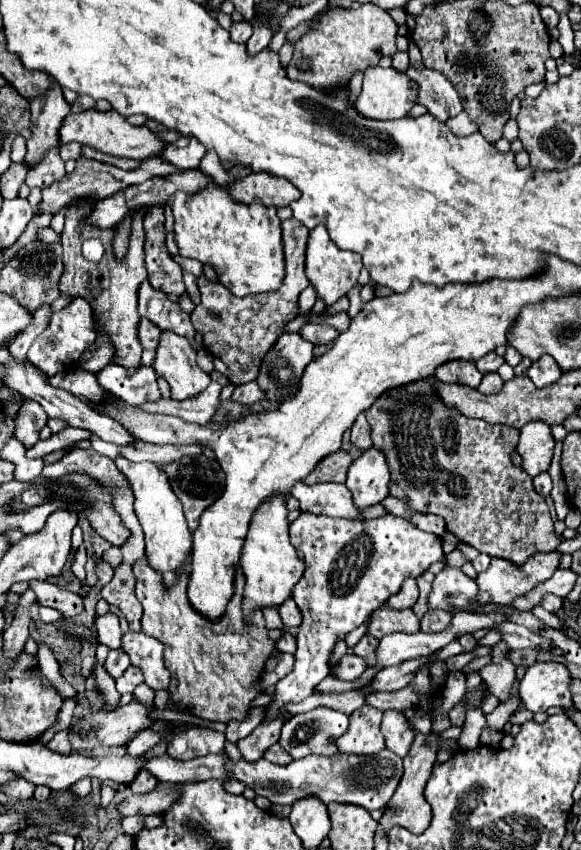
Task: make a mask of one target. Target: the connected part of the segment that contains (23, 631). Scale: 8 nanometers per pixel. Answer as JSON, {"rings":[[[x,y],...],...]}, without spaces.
{"rings":[[[29,587],[21,597],[19,597],[19,603],[17,603],[17,611],[15,611],[15,619],[13,623],[3,631],[3,639],[5,639],[5,655],[9,659],[17,659],[19,651],[23,651],[23,645],[29,637],[29,623],[31,623],[31,615],[29,615],[29,609],[31,605],[37,603],[37,597],[33,593],[33,589]]]}

